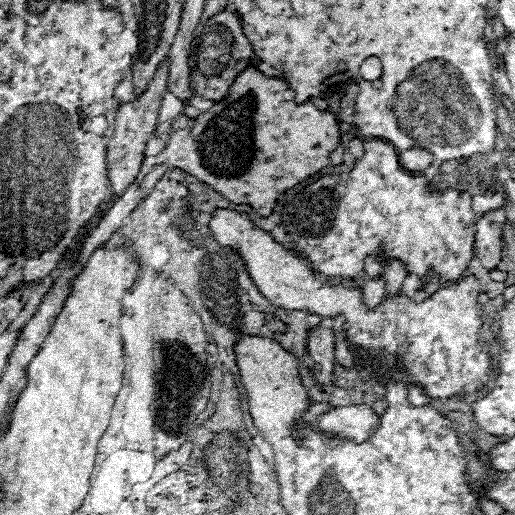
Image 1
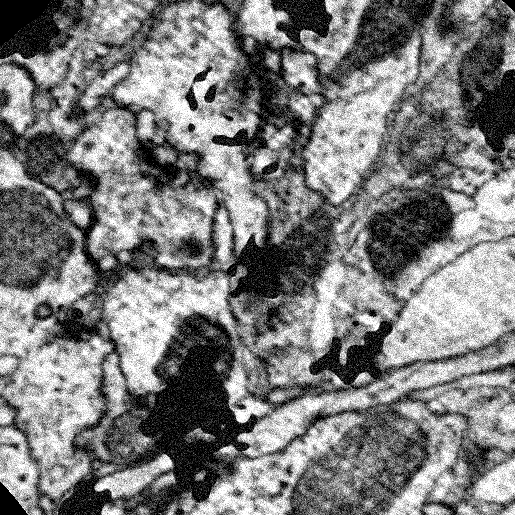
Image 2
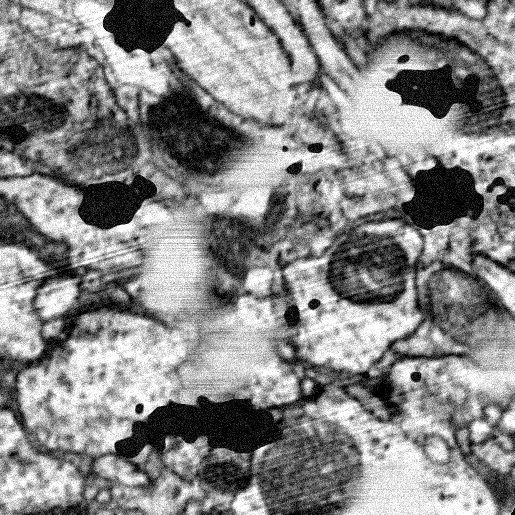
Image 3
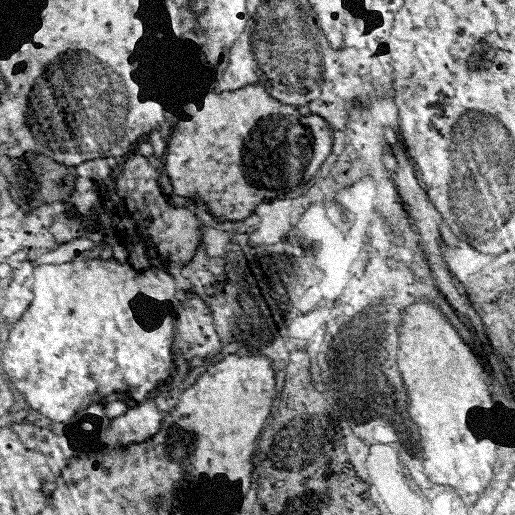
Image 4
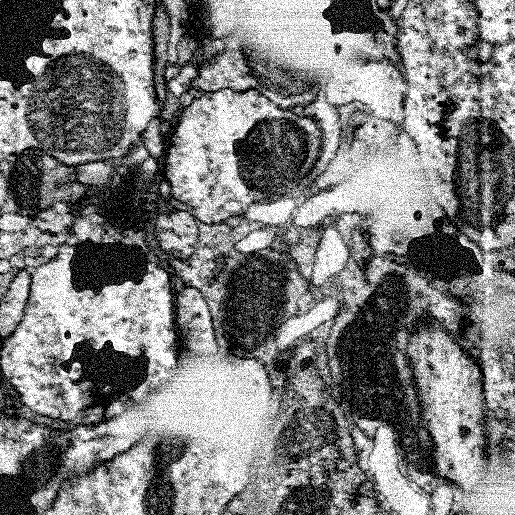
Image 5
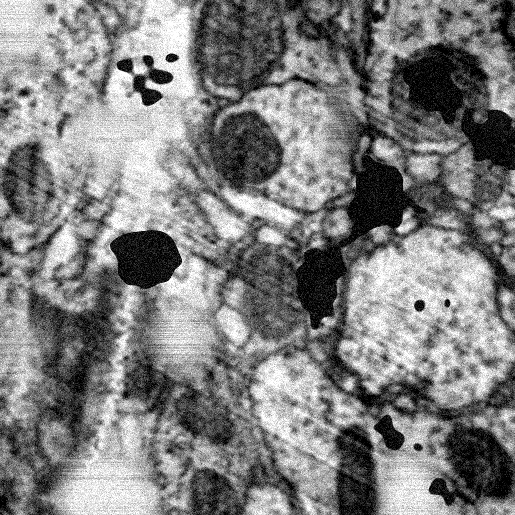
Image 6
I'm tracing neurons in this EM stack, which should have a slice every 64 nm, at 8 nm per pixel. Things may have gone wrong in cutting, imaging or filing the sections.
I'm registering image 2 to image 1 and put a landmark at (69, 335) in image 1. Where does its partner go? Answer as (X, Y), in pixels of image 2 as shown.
(446, 336)

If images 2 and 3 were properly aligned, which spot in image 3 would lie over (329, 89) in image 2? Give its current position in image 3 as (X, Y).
(71, 256)

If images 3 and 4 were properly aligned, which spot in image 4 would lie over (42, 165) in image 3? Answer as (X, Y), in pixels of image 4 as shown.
(254, 496)

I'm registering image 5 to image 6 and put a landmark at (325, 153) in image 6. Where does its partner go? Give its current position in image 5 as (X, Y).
(191, 162)

